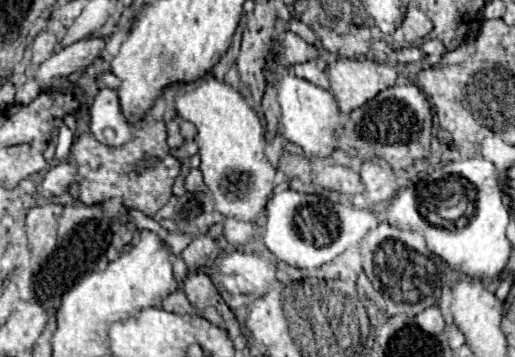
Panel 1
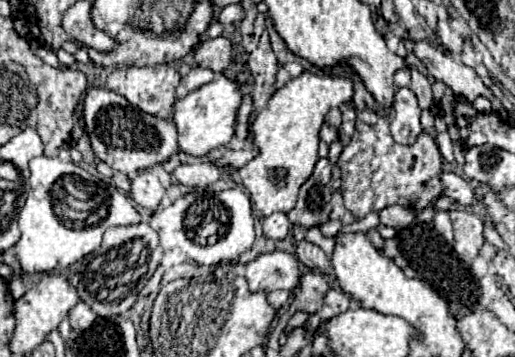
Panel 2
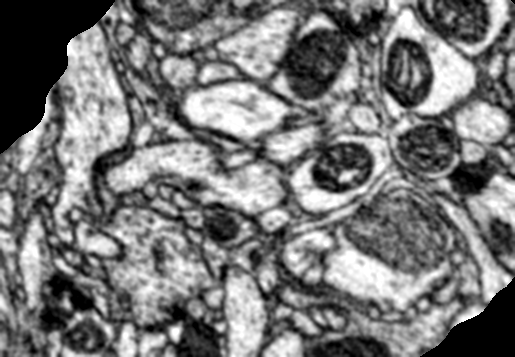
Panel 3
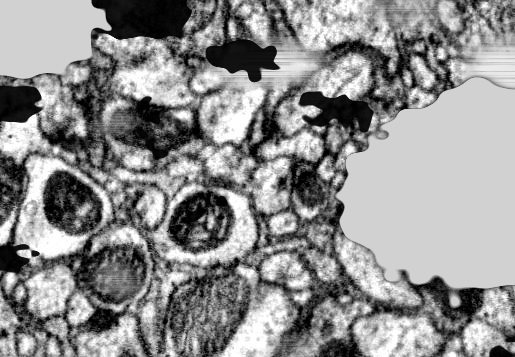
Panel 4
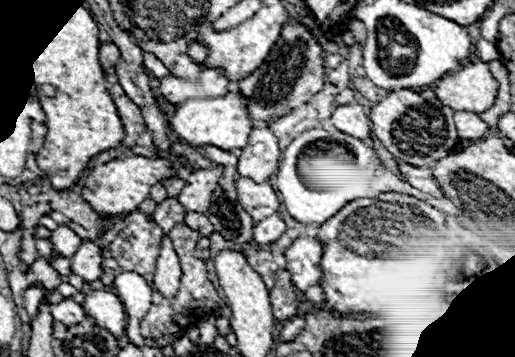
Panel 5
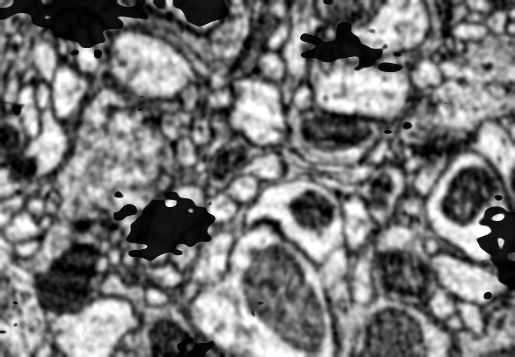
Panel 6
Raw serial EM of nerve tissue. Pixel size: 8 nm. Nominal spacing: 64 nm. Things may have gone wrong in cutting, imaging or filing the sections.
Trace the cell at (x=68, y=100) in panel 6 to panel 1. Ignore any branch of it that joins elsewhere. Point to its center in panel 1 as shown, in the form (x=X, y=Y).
(x=106, y=114)

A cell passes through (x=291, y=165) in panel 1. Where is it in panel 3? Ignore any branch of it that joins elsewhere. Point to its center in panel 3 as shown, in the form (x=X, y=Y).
(x=233, y=161)

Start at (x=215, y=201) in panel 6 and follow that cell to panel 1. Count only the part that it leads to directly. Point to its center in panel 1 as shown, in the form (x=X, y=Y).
(x=237, y=232)

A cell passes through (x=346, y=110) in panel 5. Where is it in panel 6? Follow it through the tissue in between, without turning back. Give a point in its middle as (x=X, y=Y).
(x=359, y=224)

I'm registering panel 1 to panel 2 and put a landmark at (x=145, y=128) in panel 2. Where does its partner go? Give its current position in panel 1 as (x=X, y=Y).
(x=362, y=121)

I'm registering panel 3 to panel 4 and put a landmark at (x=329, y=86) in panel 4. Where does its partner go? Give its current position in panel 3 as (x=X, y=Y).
(x=134, y=167)

